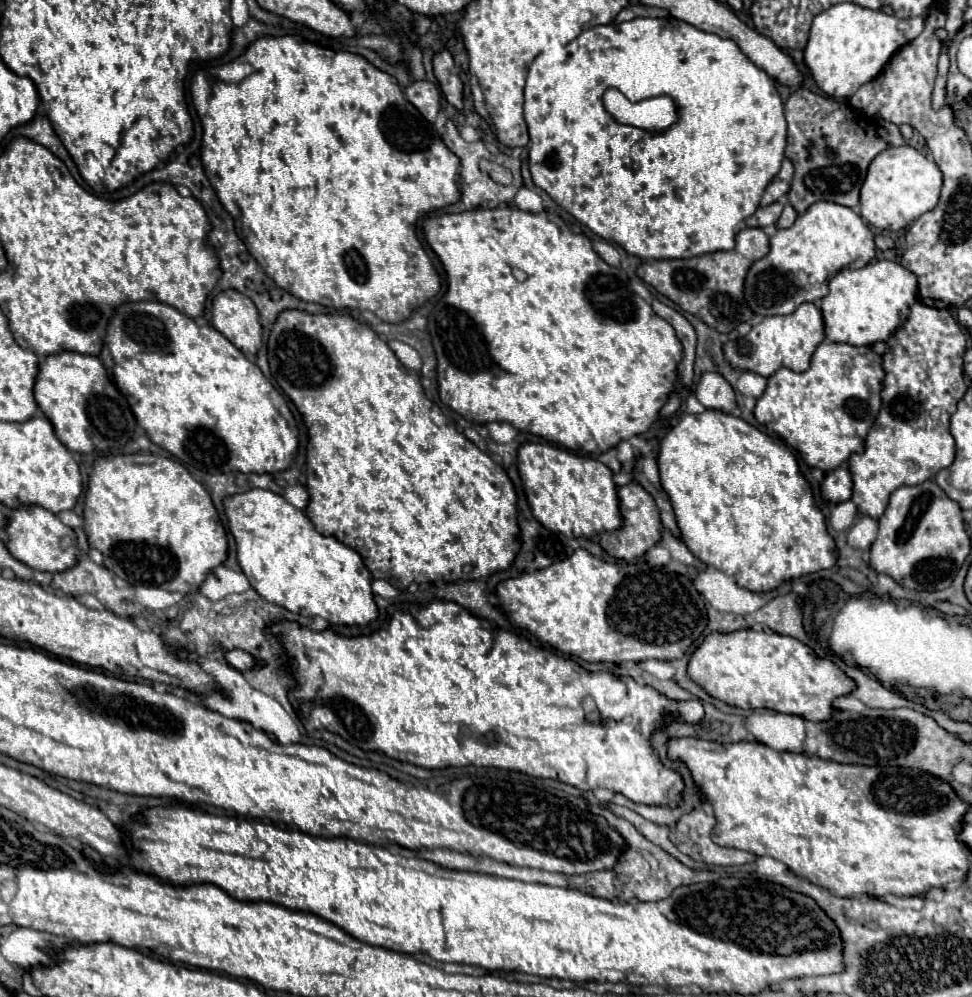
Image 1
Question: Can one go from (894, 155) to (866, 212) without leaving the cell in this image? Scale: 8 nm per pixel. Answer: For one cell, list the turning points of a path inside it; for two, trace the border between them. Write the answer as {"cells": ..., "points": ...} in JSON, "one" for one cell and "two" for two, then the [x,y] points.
{"cells":"one","points":[[893,185]]}

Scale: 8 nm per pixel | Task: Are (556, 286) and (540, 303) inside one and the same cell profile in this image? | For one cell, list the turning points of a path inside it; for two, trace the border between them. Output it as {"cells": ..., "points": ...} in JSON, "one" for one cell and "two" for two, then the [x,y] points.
{"cells":"one","points":[[559,299],[545,305]]}

